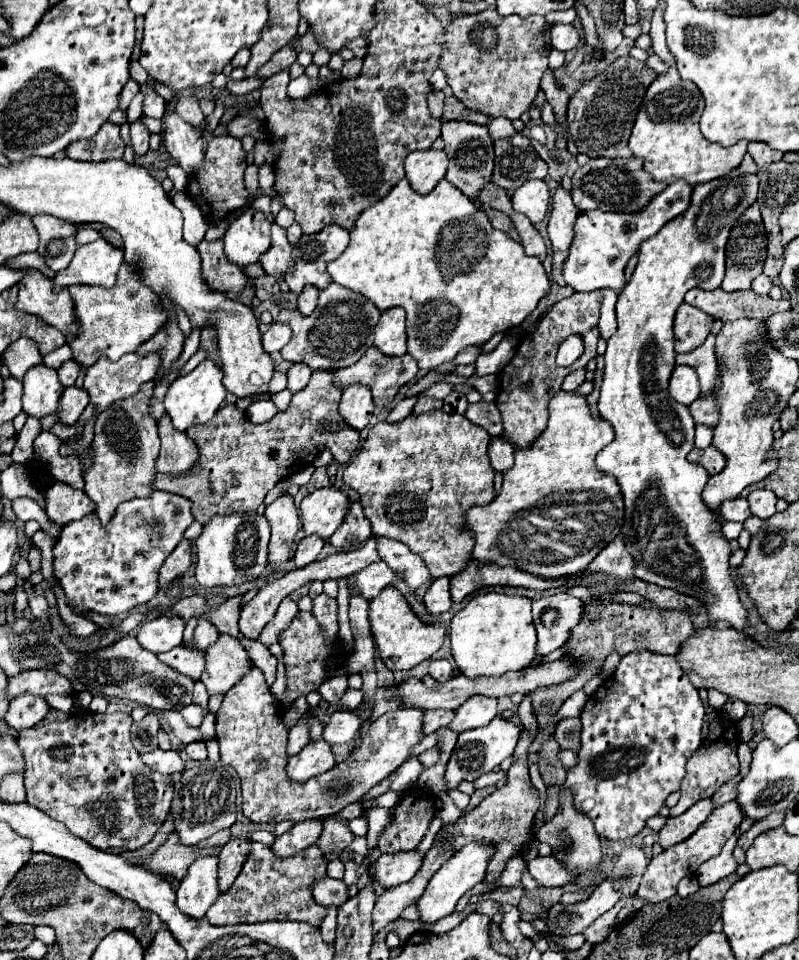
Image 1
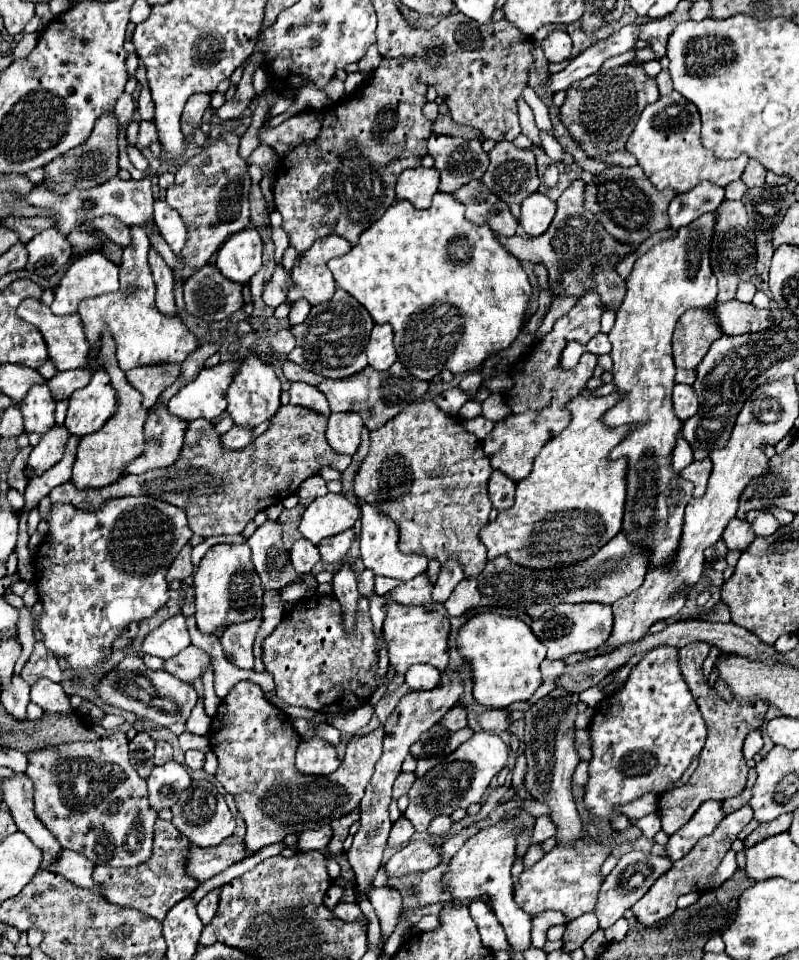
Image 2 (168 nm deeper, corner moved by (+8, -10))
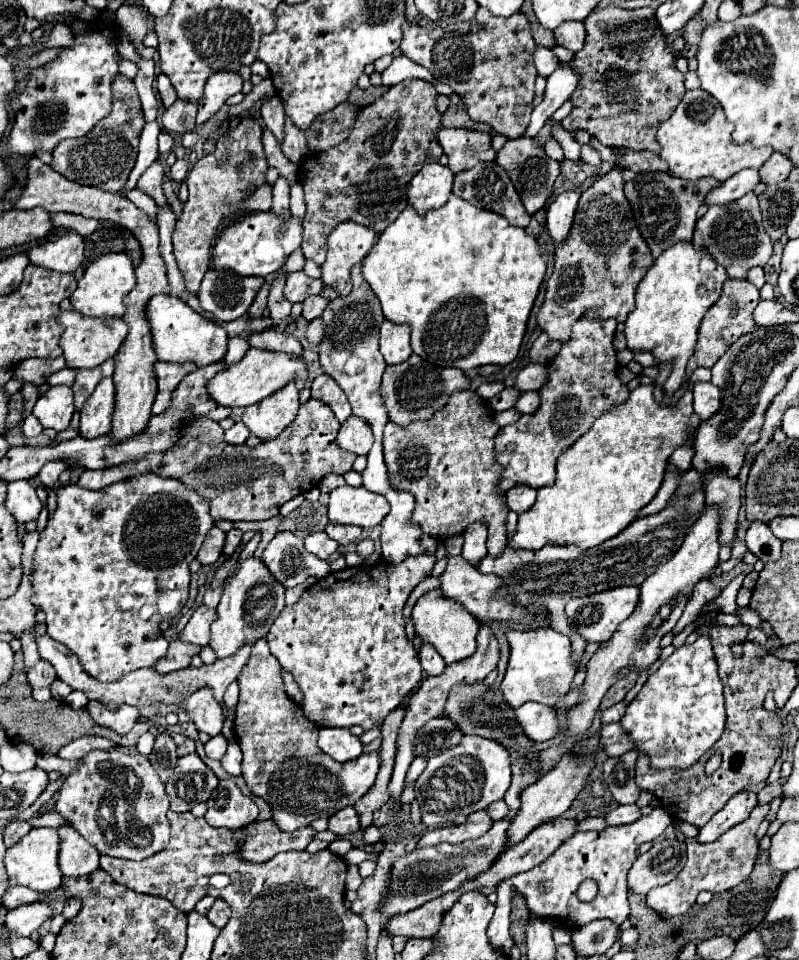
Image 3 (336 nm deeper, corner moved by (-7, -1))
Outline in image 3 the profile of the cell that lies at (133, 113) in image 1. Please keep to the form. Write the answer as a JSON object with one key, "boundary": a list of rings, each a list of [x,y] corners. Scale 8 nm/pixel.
{"boundary":[[[156,121],[146,123],[146,127],[140,135],[139,151],[134,169],[132,169],[126,185],[117,192],[118,194],[126,196],[126,193],[136,185],[140,175],[158,159],[158,135],[160,135],[160,125]]]}

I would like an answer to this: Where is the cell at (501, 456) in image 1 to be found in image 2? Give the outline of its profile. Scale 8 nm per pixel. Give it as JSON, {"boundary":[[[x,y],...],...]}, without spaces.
{"boundary":[[[493,470],[489,478],[489,498],[497,510],[505,510],[513,506],[515,482],[509,480],[501,470]]]}

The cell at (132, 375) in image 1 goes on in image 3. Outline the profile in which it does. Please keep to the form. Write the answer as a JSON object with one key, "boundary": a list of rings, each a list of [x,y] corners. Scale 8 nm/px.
{"boundary":[[[110,377],[100,381],[96,391],[88,397],[82,407],[82,425],[80,435],[94,439],[110,433],[112,429],[112,411],[114,411],[114,383]]]}

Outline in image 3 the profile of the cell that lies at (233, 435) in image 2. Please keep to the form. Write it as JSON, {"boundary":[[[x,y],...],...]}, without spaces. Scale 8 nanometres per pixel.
{"boundary":[[[236,423],[232,429],[228,429],[228,431],[224,433],[224,441],[230,443],[230,445],[242,445],[248,435],[250,435],[248,427],[246,427],[244,423]]]}

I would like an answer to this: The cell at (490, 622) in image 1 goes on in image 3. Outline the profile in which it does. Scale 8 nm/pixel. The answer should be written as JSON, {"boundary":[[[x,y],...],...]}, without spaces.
{"boundary":[[[536,629],[536,631],[508,631],[510,641],[510,663],[506,677],[500,685],[506,703],[512,709],[534,701],[542,705],[556,705],[560,697],[570,691],[572,679],[576,675],[576,665],[572,659],[570,639],[554,629]]]}

